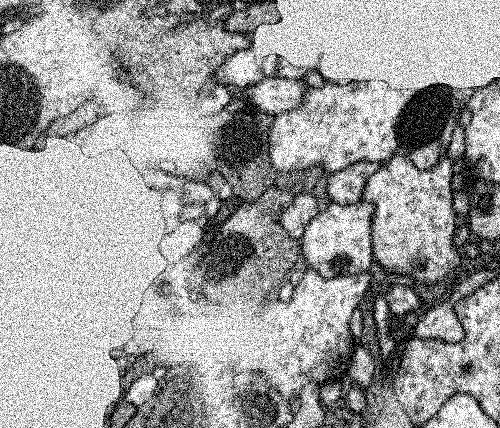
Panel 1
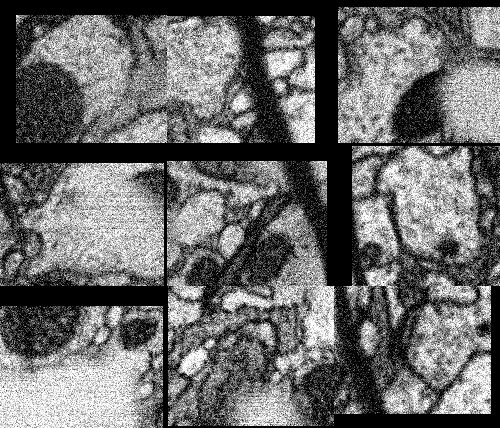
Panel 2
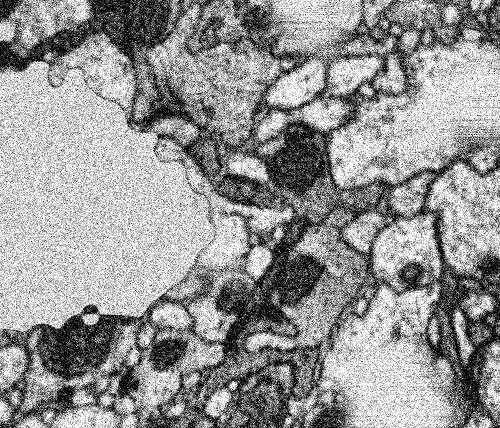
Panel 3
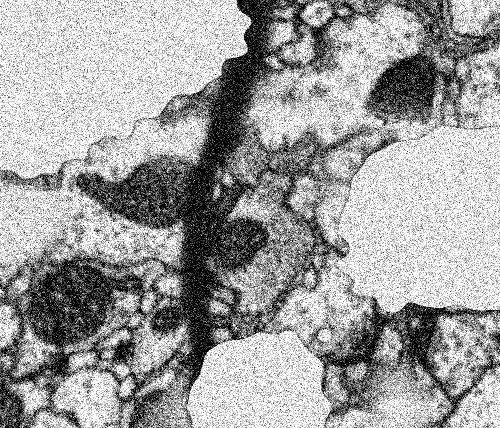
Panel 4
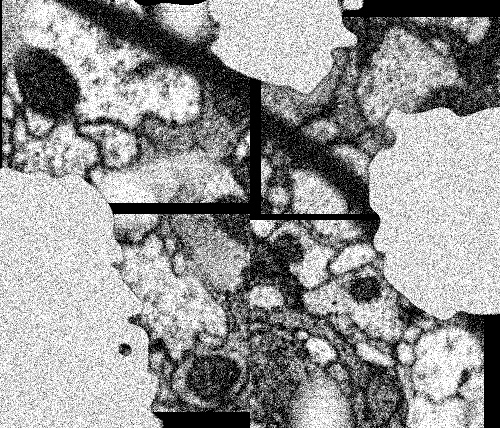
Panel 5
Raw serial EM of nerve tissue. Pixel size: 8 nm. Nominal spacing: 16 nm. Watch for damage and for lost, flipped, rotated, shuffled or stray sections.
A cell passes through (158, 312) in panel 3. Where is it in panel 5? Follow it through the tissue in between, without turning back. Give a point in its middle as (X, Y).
(351, 258)

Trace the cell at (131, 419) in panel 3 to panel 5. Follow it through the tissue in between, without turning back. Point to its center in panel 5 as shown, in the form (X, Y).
(400, 350)

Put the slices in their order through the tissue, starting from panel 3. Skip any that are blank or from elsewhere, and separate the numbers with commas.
3, 2, 1, 4, 5

